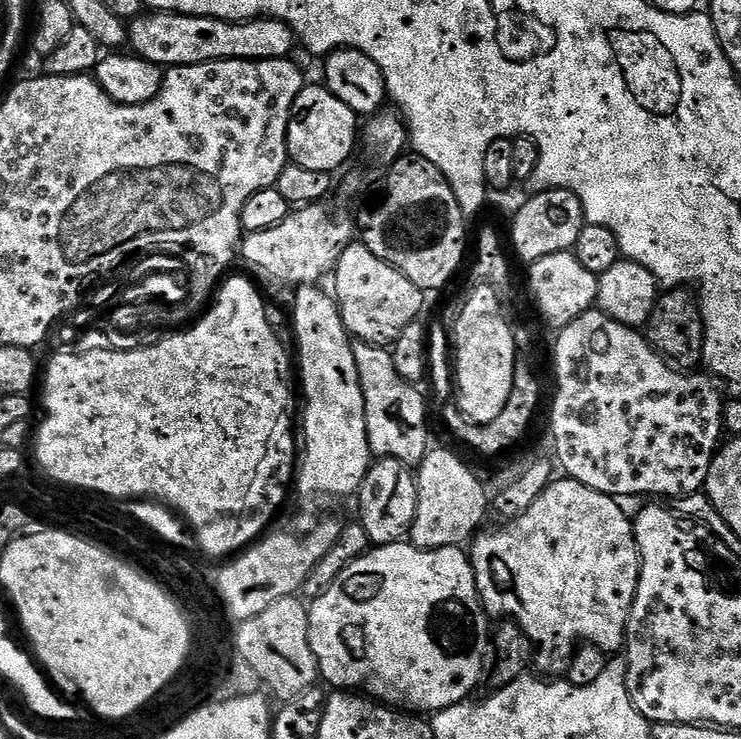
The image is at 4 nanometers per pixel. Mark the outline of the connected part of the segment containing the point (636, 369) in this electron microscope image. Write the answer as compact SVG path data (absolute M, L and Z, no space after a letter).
M593 310L582 314L565 328L559 329L556 340L556 397L552 400L552 440L556 443L555 459L565 468L571 479L582 482L582 486L590 486L590 490L598 490L607 496L625 498L624 496L648 496L644 498L664 498L660 496L695 496L703 489L706 478L710 474L712 460L721 447L720 432L724 427L725 397L720 397L717 381L711 375L700 370L677 370L665 360L651 344L643 331L627 328L606 313Z

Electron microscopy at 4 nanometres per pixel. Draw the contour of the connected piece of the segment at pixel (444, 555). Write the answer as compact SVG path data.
M411 542L399 544L382 544L359 556L322 594L318 599L311 601L308 610L310 622L310 646L316 655L320 667L320 676L328 679L336 690L363 690L371 694L379 703L387 704L390 708L407 710L412 714L435 714L444 708L455 704L465 703L468 695L480 684L480 679L485 679L486 665L490 660L490 617L484 611L484 603L480 600L478 586L474 578L474 570L469 553L463 547L455 548L416 548Z

